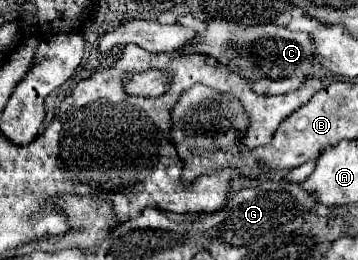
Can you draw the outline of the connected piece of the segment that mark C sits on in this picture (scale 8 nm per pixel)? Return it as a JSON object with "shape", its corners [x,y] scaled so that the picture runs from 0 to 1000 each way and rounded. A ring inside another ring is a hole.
{"shape":[[[587,81],[581,112],[564,119],[564,173],[553,173],[553,204],[603,219],[626,250],[654,250],[665,281],[709,327],[715,358],[732,365],[788,365],[844,335],[844,319],[877,288],[883,227],[877,158],[860,127],[816,127],[771,96],[693,104],[642,81]]]}

